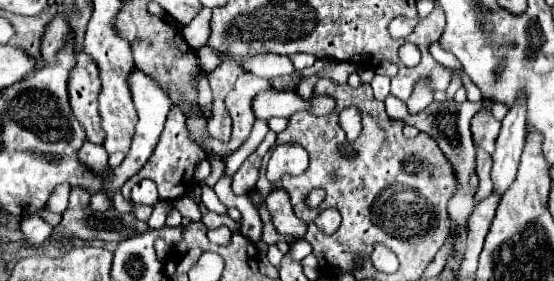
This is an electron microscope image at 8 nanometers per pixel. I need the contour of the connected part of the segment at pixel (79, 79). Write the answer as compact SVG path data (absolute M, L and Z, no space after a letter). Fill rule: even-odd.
M81 52L77 56L77 66L69 76L69 102L75 112L75 118L83 124L87 132L87 140L93 144L103 144L103 130L99 126L99 112L97 112L99 90L101 80L97 64L85 52Z

